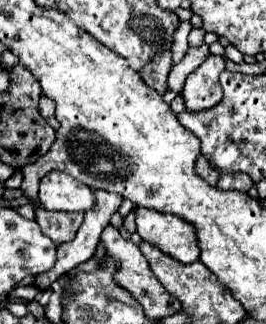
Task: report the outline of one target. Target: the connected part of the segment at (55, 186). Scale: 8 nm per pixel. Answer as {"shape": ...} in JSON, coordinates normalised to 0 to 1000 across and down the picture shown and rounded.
{"shape":[[[192,528],[154,552],[147,614],[184,651],[327,651],[357,633],[350,590],[237,528]]]}

